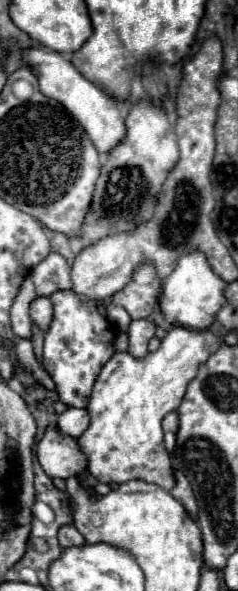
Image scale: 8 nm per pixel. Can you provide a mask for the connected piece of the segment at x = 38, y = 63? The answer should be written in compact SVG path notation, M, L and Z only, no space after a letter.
M30 46L22 52L22 64L36 74L40 82L40 92L52 100L58 100L82 124L100 154L112 150L124 138L126 126L120 118L118 104L110 96L106 96L94 82L86 80L66 56L44 46Z

